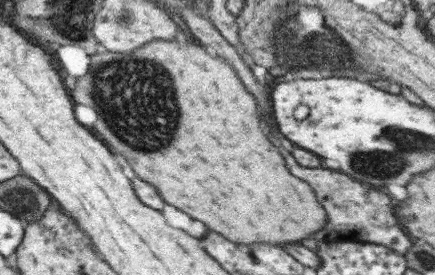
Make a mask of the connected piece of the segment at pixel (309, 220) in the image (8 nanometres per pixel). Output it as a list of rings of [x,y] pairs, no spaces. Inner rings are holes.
[[[156,40],[152,44],[146,44],[138,51],[132,54],[114,54],[114,52],[104,52],[103,54],[94,54],[91,56],[90,74],[82,76],[78,80],[78,88],[72,94],[78,104],[86,104],[92,106],[98,112],[98,122],[94,124],[94,132],[96,136],[100,134],[112,152],[116,154],[124,154],[128,158],[128,162],[132,164],[132,168],[138,172],[138,176],[142,180],[148,180],[150,184],[154,184],[160,194],[164,196],[166,202],[174,204],[176,208],[188,212],[192,218],[202,220],[204,224],[208,224],[212,230],[224,234],[228,240],[238,242],[238,244],[256,244],[256,242],[272,242],[272,244],[298,243],[300,239],[310,237],[316,230],[320,230],[326,222],[326,214],[322,210],[322,205],[316,202],[312,194],[311,185],[307,181],[300,180],[297,176],[292,176],[284,156],[280,154],[280,150],[268,140],[268,136],[264,134],[262,126],[260,126],[260,116],[258,116],[258,100],[254,98],[254,94],[250,94],[244,86],[244,82],[240,80],[240,76],[236,74],[234,66],[230,66],[230,62],[226,62],[220,56],[212,56],[204,46],[198,46],[194,42],[178,42],[178,40]],[[130,132],[134,132],[136,136],[128,136]]]

